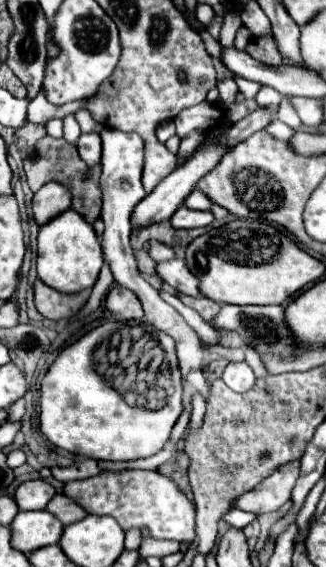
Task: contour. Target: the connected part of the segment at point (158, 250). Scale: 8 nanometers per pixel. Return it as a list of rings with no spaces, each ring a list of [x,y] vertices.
[[[150,241],[148,255],[150,255],[156,263],[160,263],[160,261],[168,261],[168,259],[172,259],[172,257],[174,257],[174,251],[172,251],[172,247],[164,247],[164,245],[158,243],[158,241]]]

